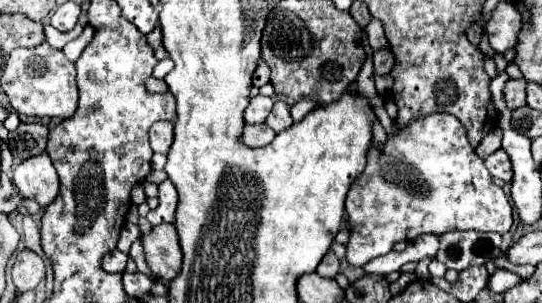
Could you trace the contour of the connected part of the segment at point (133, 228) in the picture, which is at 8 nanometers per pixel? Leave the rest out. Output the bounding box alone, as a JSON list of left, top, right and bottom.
[117,223,141,253]

